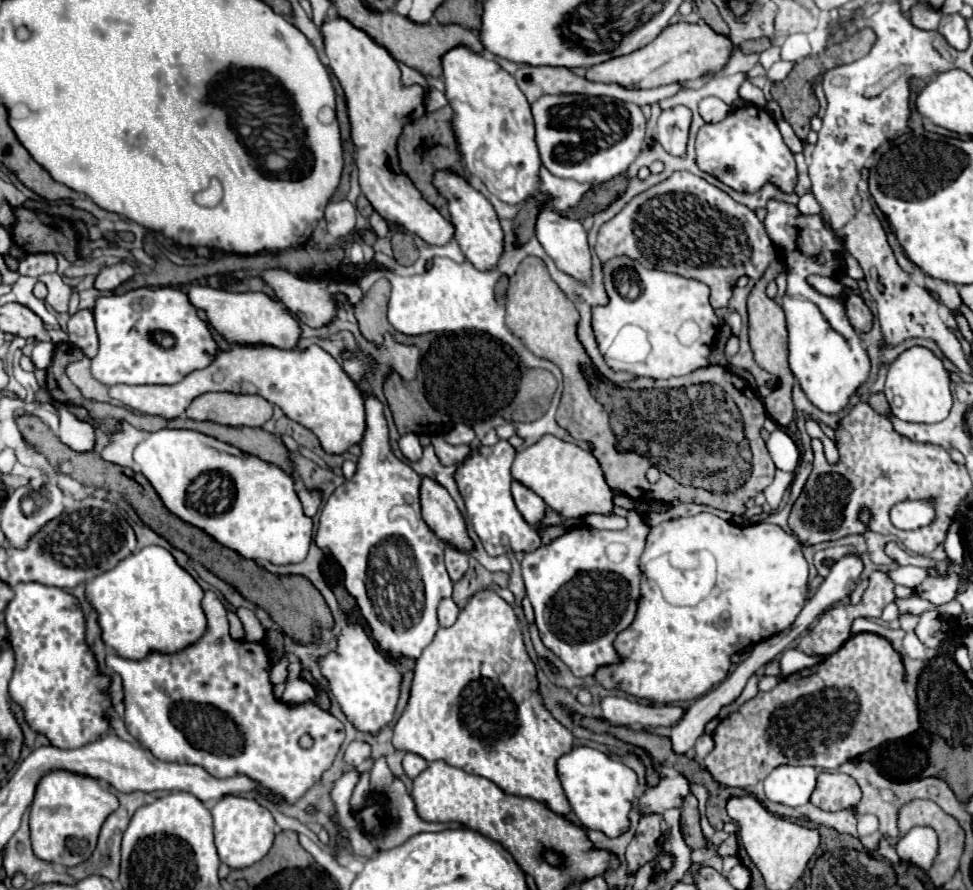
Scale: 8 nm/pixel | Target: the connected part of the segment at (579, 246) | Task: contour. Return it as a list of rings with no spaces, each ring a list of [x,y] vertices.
[[[542,204],[540,212],[536,216],[534,232],[536,232],[538,242],[546,250],[546,254],[554,260],[554,264],[562,272],[570,274],[572,278],[578,278],[580,282],[590,280],[590,248],[588,248],[588,240],[586,240],[586,230],[578,220],[570,220],[564,214],[556,212],[550,204]]]

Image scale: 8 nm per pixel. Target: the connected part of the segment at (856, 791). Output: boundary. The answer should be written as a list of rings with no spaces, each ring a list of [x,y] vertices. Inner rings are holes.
[[[820,772],[810,802],[822,810],[838,812],[854,808],[860,802],[860,798],[862,798],[860,788],[848,774]]]

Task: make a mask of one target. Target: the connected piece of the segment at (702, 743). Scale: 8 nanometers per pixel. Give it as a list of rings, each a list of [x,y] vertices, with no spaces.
[[[702,734],[696,740],[696,744],[694,744],[694,750],[696,750],[696,756],[698,758],[706,758],[706,754],[710,754],[712,748],[714,748],[714,742],[712,742],[712,738],[708,734]]]

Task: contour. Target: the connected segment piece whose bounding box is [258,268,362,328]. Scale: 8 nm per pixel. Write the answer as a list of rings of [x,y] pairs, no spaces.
[[[268,268],[258,272],[258,276],[270,286],[274,288],[276,298],[290,310],[294,312],[306,326],[310,328],[320,328],[324,324],[328,324],[334,316],[336,316],[336,304],[330,300],[330,296],[334,292],[342,292],[348,296],[348,302],[358,302],[362,298],[362,288],[358,284],[350,284],[350,282],[336,282],[336,280],[308,280],[308,278],[300,278],[292,272],[288,272],[286,268]]]

